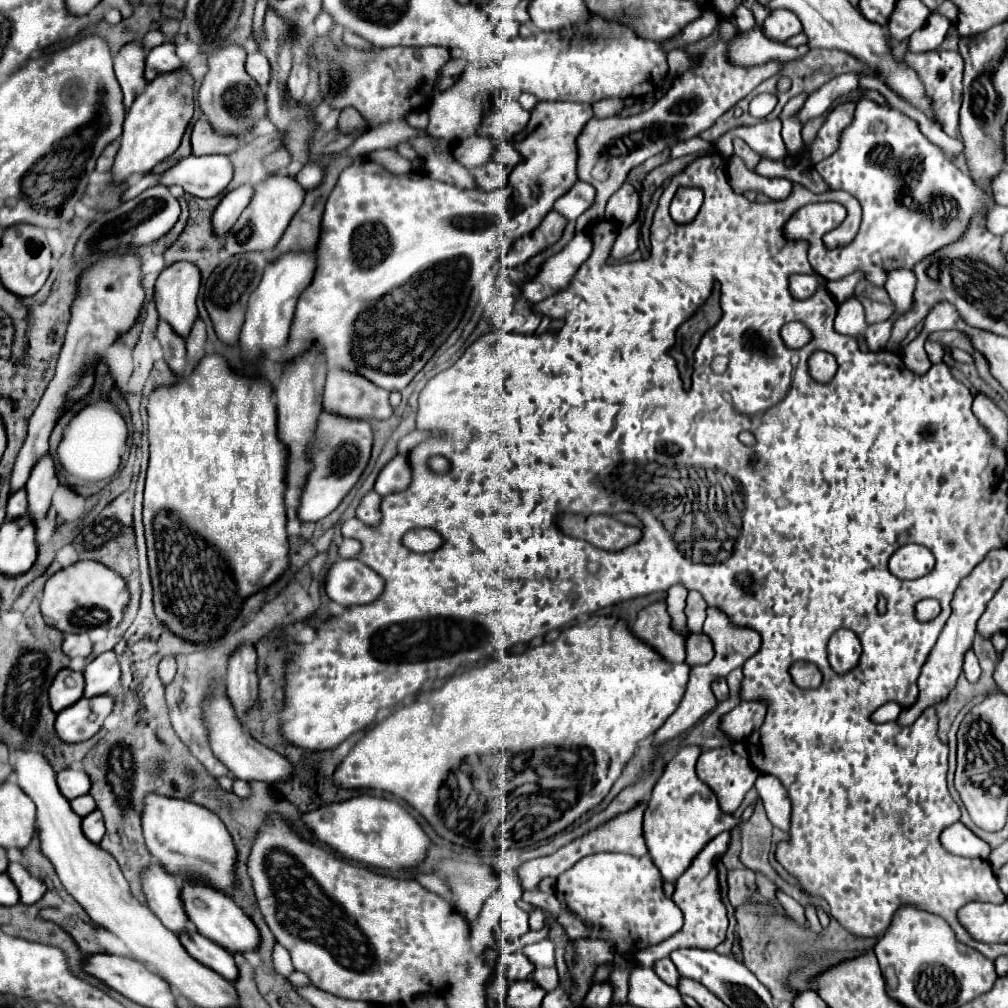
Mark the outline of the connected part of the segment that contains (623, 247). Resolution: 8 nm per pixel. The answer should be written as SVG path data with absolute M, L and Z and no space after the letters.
M634 222L632 226L619 229L616 242L612 244L610 256L615 260L622 260L624 256L632 254L638 248L638 232L640 232L640 224Z

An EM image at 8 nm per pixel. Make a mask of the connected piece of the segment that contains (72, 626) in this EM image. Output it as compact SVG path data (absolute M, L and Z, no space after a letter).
M80 560L68 568L58 570L46 580L44 594L40 600L44 622L62 632L80 632L90 626L114 628L124 618L124 608L128 606L130 592L124 578L106 564L96 560Z

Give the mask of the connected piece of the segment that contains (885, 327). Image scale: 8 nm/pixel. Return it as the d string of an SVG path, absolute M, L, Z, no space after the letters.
M886 320L886 322L878 322L878 324L872 324L870 328L862 330L862 336L866 338L866 344L872 352L884 350L884 346L890 338L890 328L892 328L892 320Z

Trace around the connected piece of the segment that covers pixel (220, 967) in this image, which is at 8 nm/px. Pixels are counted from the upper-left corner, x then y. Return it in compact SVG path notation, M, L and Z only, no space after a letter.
M192 930L186 932L184 936L180 936L180 940L182 940L184 948L188 950L188 954L192 954L192 958L196 958L204 966L212 968L214 972L218 972L220 976L224 976L230 982L238 980L238 968L236 968L236 962L230 952L226 952L218 944L212 944L212 940L208 940L200 932L192 932Z

